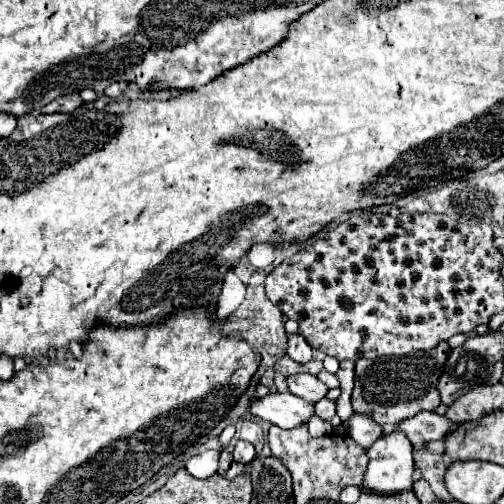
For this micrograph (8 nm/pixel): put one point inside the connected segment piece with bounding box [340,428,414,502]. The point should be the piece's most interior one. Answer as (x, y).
(390, 464)

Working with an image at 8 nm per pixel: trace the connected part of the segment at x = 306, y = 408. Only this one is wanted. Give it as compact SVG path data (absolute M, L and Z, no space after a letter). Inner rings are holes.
M290 392L284 394L268 394L264 398L256 398L250 402L250 414L254 418L272 422L280 428L292 428L296 424L308 422L308 418L314 414L312 404L296 398Z

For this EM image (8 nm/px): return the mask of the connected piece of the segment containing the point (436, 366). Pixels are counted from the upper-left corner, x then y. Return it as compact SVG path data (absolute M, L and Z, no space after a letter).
M440 342L432 350L422 350L410 356L380 356L374 360L360 358L356 362L356 378L352 392L354 412L372 418L380 426L394 426L400 420L412 418L422 410L434 410L440 404L436 380L440 378L440 368L444 366L448 352L448 342Z

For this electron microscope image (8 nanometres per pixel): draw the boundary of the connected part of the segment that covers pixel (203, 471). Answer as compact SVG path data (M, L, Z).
M218 450L200 452L200 454L192 456L192 458L186 462L186 470L188 470L192 476L196 476L196 478L208 478L208 476L216 474L218 456L220 456Z

